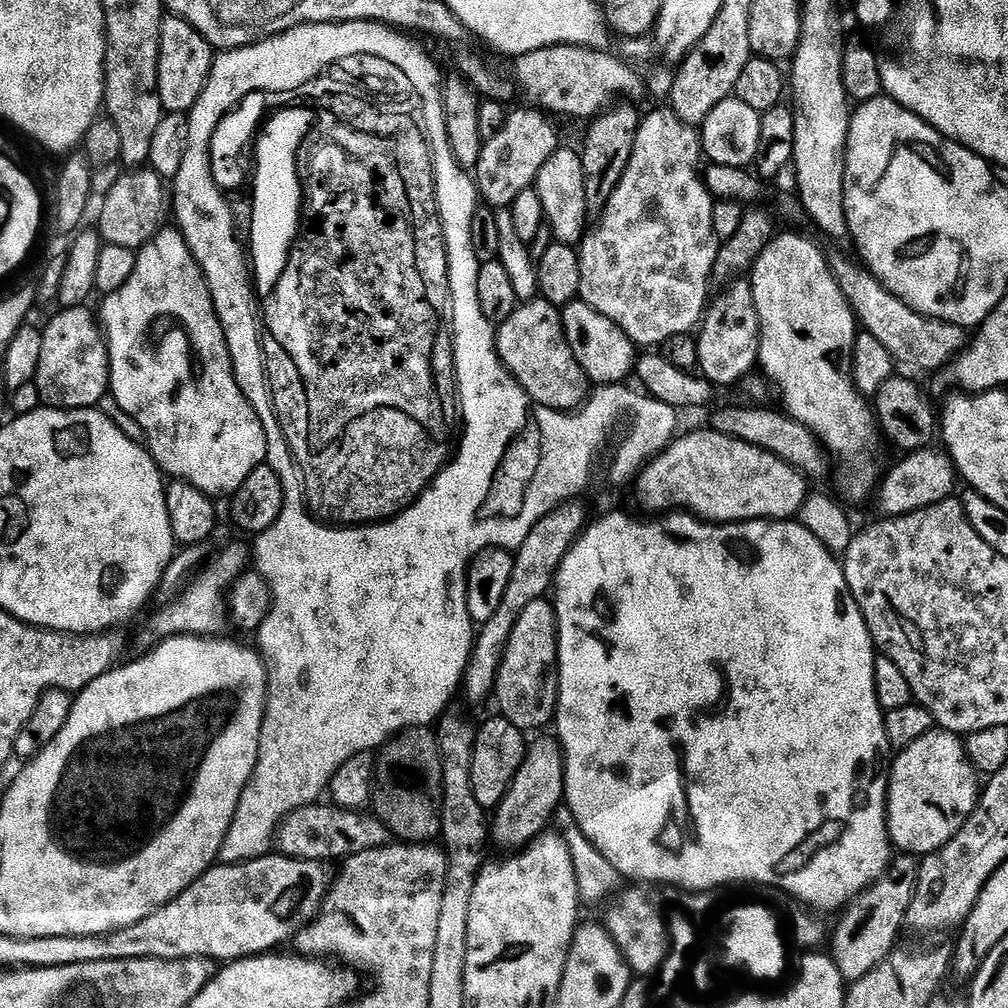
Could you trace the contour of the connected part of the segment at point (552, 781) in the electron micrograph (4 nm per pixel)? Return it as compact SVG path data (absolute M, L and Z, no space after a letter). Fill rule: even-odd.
M540 734L535 737L536 741L528 744L528 753L524 756L522 766L518 770L518 774L514 778L514 782L508 788L508 792L504 795L504 800L500 807L495 809L494 819L490 824L490 832L500 844L512 848L508 850L523 849L535 836L539 836L541 832L549 827L548 819L556 812L556 807L565 803L564 795L564 749L561 748L559 739L555 735Z

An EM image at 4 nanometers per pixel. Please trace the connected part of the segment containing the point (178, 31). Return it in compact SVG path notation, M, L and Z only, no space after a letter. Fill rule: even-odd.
M165 15L160 39L157 91L165 113L188 114L207 85L214 59L213 46L182 17Z

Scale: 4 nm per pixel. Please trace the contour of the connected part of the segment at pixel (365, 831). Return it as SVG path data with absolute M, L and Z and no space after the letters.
M324 803L308 804L305 808L294 810L280 821L274 837L279 855L289 856L295 860L340 862L359 852L386 847L390 844L388 827L375 815L363 816L365 814L363 811L349 811L347 808Z

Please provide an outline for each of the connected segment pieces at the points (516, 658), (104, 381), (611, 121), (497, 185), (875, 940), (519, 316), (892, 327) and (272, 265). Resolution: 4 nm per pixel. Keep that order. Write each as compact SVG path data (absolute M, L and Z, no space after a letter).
M545 598L538 602L530 602L518 622L514 622L514 630L510 633L510 642L506 642L504 657L496 675L496 691L494 701L499 715L504 716L514 726L518 726L525 734L535 733L553 723L556 706L560 698L560 631L556 628L556 605L551 599Z
M88 306L81 307L65 307L58 311L56 317L49 322L48 328L43 329L44 341L42 342L42 358L38 360L38 370L36 371L36 378L34 381L34 388L40 391L40 396L45 405L49 408L96 408L99 405L99 400L103 396L107 397L110 392L110 365L108 363L108 341L104 338L102 325L98 319L97 313L88 309Z
M617 103L601 112L587 125L588 137L584 140L584 148L582 147L582 166L586 174L586 204L589 217L598 218L603 214L606 202L610 202L610 194L614 194L632 157L642 119L642 112L632 104L635 103Z
M528 108L509 111L502 130L494 138L483 141L474 179L483 203L493 210L507 209L522 190L533 187L542 166L562 147L559 130L543 111L535 111Z
M897 855L888 865L887 872L843 909L839 917L840 925L837 926L836 933L833 936L831 933L830 936L830 959L836 963L846 982L866 978L866 974L870 974L870 970L887 960L897 947L896 939L900 936L900 927L905 927L912 895L916 889L918 873L915 863L917 861L911 855Z
M543 298L521 303L514 314L499 325L496 349L508 367L508 373L522 385L531 400L547 408L571 413L587 401L590 381L566 342L560 313L557 305Z
M833 255L830 263L834 278L847 298L859 327L874 334L874 338L878 338L878 342L882 342L882 346L890 350L897 365L909 364L912 368L940 370L965 347L966 332L959 324L947 324L944 320L918 314L913 308L906 306L906 302L889 292L879 280L869 278L865 273L860 274L844 256Z
M280 120L269 132L261 131L256 148L256 193L252 200L252 252L250 248L250 264L254 269L254 291L257 297L267 298L274 294L278 282L288 265L288 251L298 238L300 227L302 193L300 178L296 173L297 148L305 143L304 132L310 131L312 124L308 120Z

